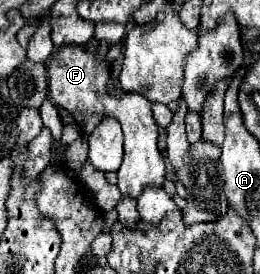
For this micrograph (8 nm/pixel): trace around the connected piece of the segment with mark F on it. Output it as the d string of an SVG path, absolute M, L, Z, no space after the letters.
M66 45L66 47L60 47L56 51L54 57L50 57L48 61L48 89L50 89L50 97L54 99L56 105L64 107L66 111L70 111L78 123L78 127L82 129L84 135L92 133L94 127L106 119L106 117L114 117L120 121L122 125L122 131L124 131L124 161L122 161L122 167L118 169L118 189L122 191L122 195L126 197L138 197L142 193L142 189L146 185L162 185L164 181L164 159L158 151L158 125L152 117L152 111L150 111L150 101L146 101L146 97L138 95L138 93L126 93L124 97L112 97L108 95L108 85L110 81L110 65L104 61L104 59L98 59L96 57L96 51L90 51L90 49L84 49L84 47L72 47L72 45Z

